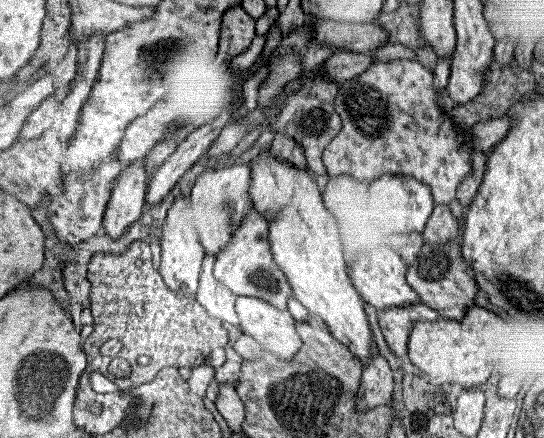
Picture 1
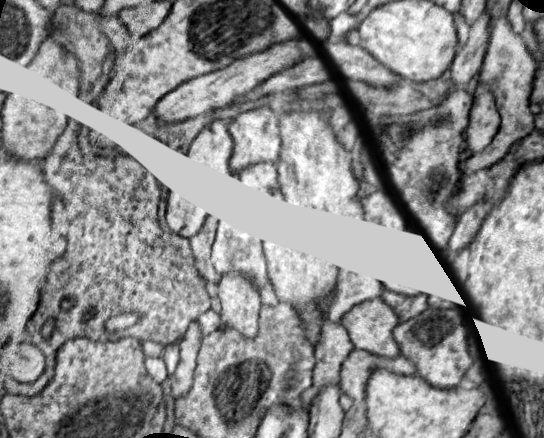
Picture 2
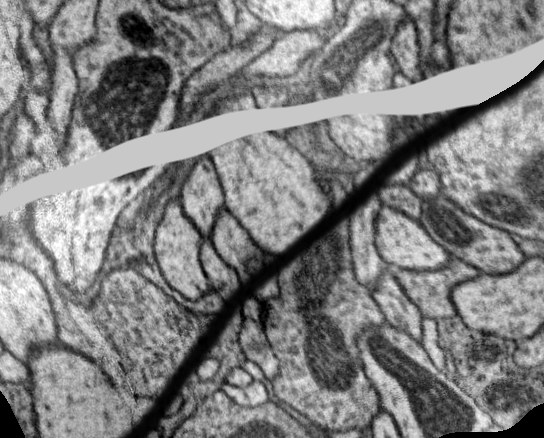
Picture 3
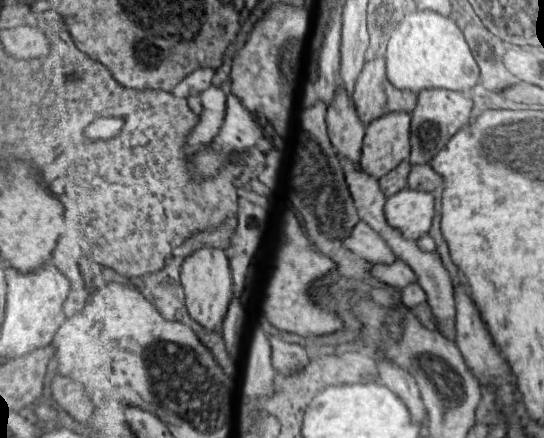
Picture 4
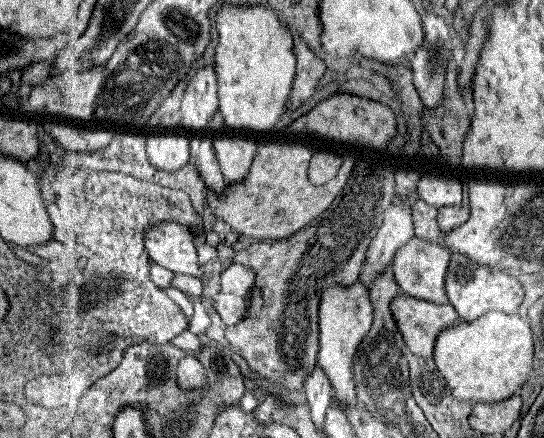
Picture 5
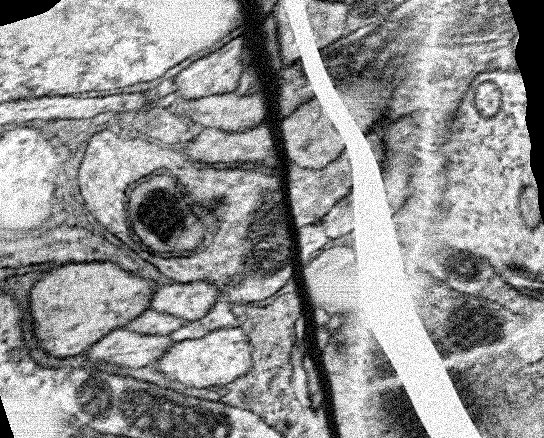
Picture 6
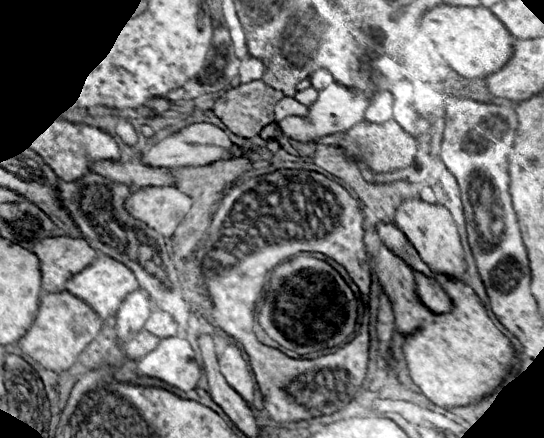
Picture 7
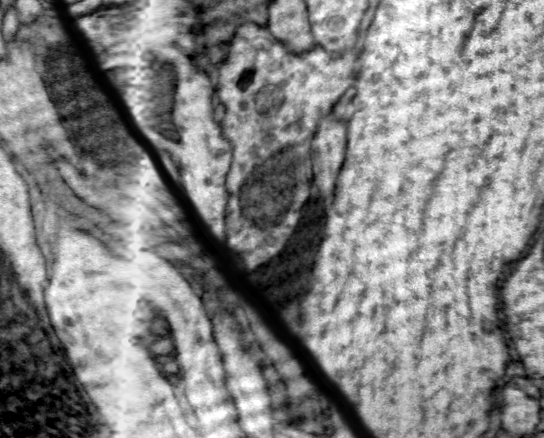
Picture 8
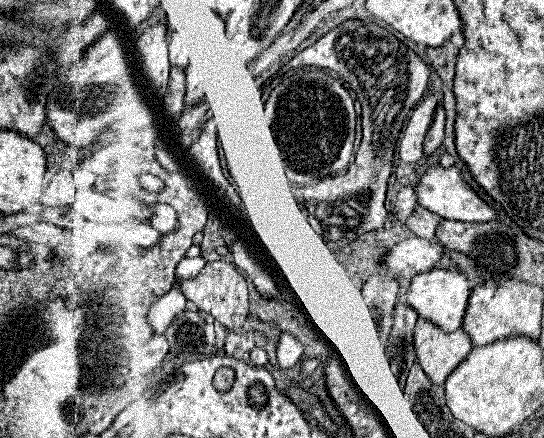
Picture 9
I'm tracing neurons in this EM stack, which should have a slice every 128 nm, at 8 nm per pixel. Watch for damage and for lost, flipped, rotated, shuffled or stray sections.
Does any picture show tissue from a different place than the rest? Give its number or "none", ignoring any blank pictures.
8

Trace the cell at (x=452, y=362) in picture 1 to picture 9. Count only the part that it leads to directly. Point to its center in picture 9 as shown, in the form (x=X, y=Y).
(x=497, y=388)

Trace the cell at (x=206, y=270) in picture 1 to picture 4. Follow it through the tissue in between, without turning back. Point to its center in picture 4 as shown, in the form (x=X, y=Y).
(x=254, y=218)

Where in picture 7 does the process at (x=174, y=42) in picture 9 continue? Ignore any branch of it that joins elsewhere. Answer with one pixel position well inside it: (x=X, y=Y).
(x=429, y=292)

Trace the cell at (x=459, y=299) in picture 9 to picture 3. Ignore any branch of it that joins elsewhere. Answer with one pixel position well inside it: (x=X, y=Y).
(x=406, y=244)

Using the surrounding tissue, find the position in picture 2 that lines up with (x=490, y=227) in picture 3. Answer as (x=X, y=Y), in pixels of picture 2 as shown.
(x=467, y=353)

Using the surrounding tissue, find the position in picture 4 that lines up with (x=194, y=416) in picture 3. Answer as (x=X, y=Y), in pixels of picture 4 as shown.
(x=136, y=76)

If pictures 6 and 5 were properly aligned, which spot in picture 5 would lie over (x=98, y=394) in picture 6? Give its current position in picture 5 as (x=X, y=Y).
(x=172, y=25)

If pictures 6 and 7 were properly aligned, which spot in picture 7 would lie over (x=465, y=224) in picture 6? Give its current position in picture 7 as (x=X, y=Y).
(x=189, y=55)

